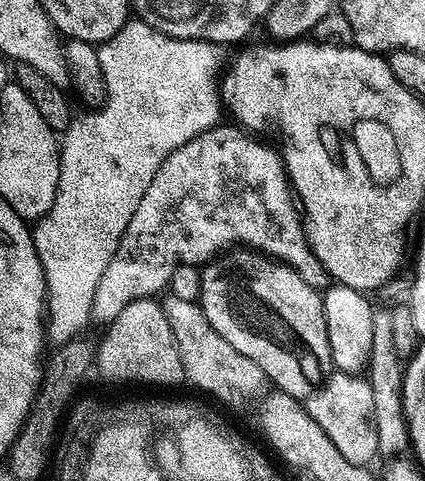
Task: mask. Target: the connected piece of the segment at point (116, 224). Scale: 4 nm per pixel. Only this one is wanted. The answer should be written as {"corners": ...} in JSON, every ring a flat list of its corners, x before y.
{"corners":[[137,18,127,20,120,30,97,45,100,70,104,70,106,103,93,113,94,136,78,136,74,140,74,172,67,171,58,179,56,198,45,216,33,225,36,254,46,279,46,315,44,328,51,345,63,343,64,337,54,332,57,320,86,320,96,282,116,254,116,246,132,218,148,182,156,178,156,170,184,142,207,132,223,119,224,101,220,95,220,77,227,63,227,49,207,40,181,40,157,32]]}

